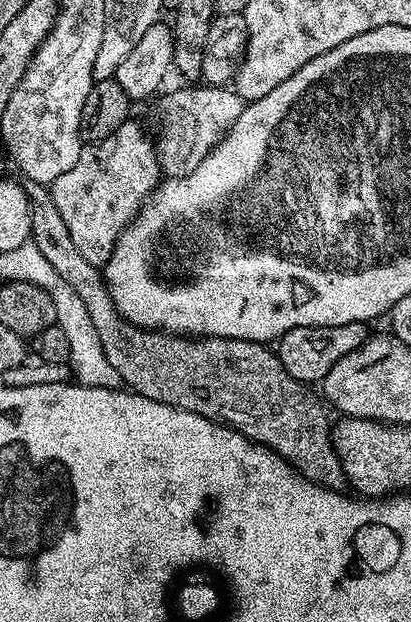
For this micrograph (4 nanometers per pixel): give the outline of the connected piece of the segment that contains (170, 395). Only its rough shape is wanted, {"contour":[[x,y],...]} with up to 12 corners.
{"contour":[[30,185],[31,242],[132,393],[346,485],[330,411],[266,343],[145,330]]}

